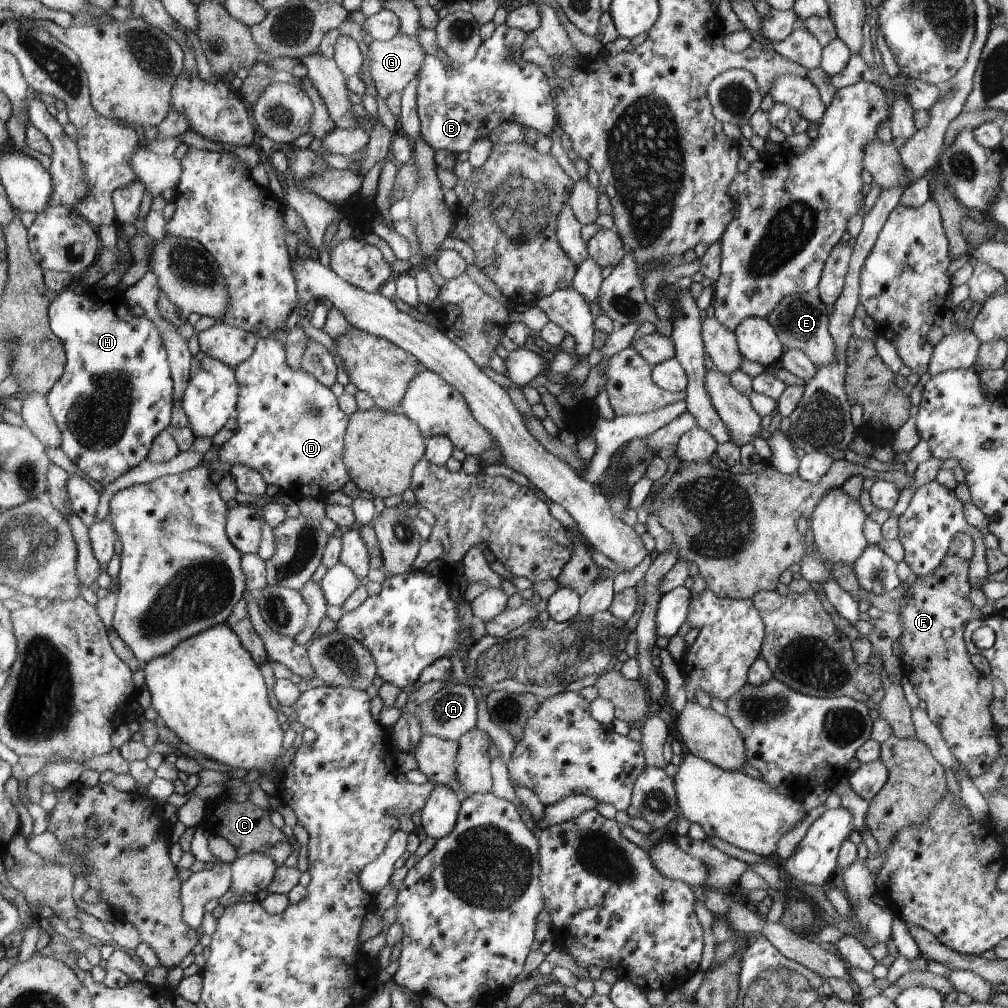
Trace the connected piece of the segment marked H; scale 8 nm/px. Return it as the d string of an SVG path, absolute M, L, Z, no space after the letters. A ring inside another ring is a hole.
M89 290L83 294L62 291L47 309L53 334L60 340L66 362L60 379L50 388L46 402L60 430L61 450L95 485L104 488L127 474L148 457L152 442L168 426L172 412L172 380L170 360L160 331L149 318L136 318L124 302L122 291L112 298L100 298Z

